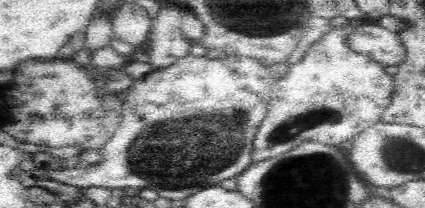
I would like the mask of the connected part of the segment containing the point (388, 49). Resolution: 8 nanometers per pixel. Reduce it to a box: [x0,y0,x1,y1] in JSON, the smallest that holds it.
[348,24,406,67]

